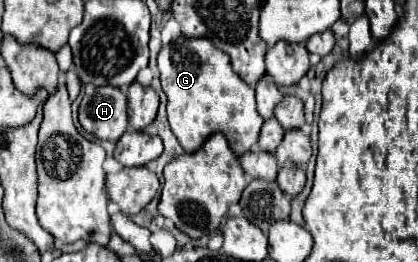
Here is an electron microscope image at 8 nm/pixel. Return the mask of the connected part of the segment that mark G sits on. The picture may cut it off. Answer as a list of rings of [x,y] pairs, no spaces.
[[[180,34],[174,42],[160,48],[158,68],[160,68],[162,90],[168,96],[168,122],[170,122],[172,132],[176,134],[178,142],[182,144],[184,152],[194,152],[214,132],[224,132],[224,136],[226,136],[226,140],[228,140],[228,144],[236,156],[244,154],[246,150],[250,150],[256,144],[256,138],[260,134],[260,126],[264,120],[256,112],[254,88],[248,86],[242,78],[238,78],[238,74],[230,66],[228,54],[218,50],[212,44],[212,40],[208,40],[208,38],[186,38]]]

